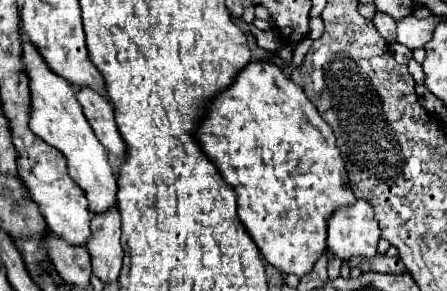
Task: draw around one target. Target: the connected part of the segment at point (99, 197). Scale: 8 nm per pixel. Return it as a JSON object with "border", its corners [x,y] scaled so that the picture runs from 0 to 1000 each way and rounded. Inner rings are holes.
{"border":[[[49,134],[49,244],[63,265],[63,313],[67,313],[67,450],[98,478],[107,498],[125,505],[152,553],[152,595],[157,608],[188,649],[201,725],[237,725],[246,704],[260,704],[260,615],[251,595],[251,574],[237,546],[237,512],[215,478],[206,443],[197,436],[197,416],[183,388],[179,354],[166,333],[166,299],[112,244],[112,230],[98,216],[89,175],[58,134]]]}

